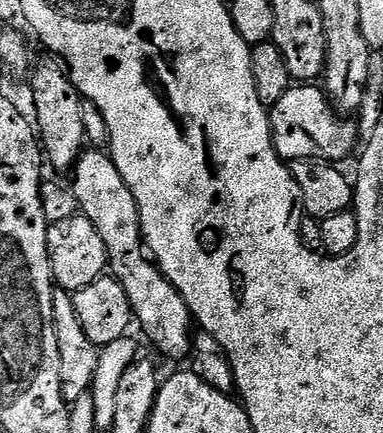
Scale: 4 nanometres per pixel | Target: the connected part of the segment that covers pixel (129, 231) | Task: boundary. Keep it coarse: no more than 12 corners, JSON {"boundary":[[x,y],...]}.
{"boundary":[[109,153],[72,171],[79,211],[137,325],[170,358],[192,350],[184,296],[144,253],[132,188]]}

